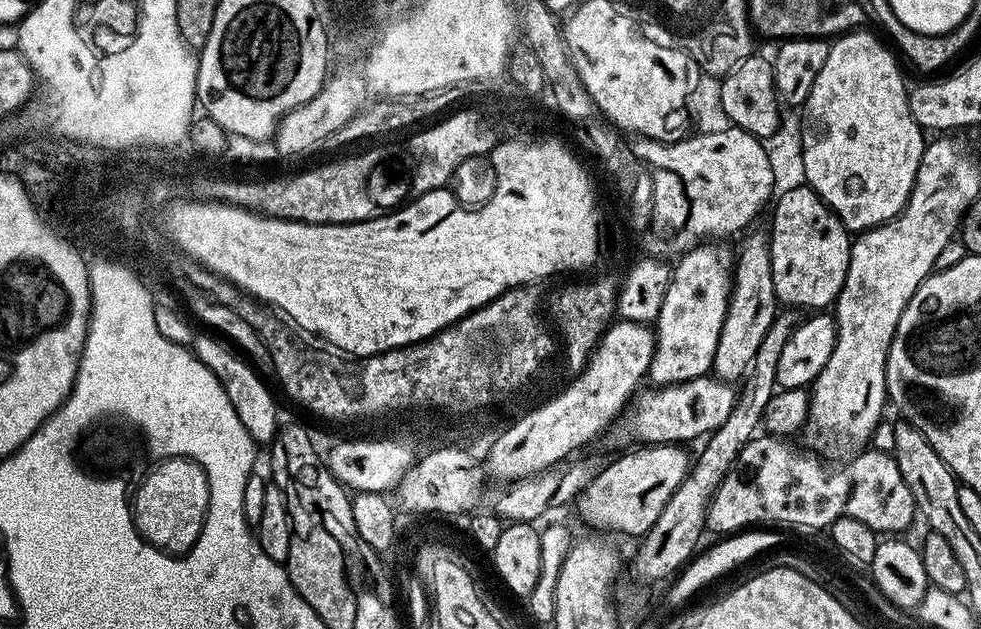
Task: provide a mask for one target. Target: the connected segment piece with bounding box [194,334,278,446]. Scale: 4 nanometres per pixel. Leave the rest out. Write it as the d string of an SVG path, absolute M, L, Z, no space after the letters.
M212 334L209 335L195 337L195 356L218 378L222 390L226 390L226 398L230 398L230 406L234 406L234 414L238 414L238 422L242 422L242 426L246 426L250 438L256 441L257 445L271 445L272 441L276 439L278 431L276 400L272 397L271 390L260 381L262 379L261 373L247 359L241 358L242 360L239 360L223 339Z

